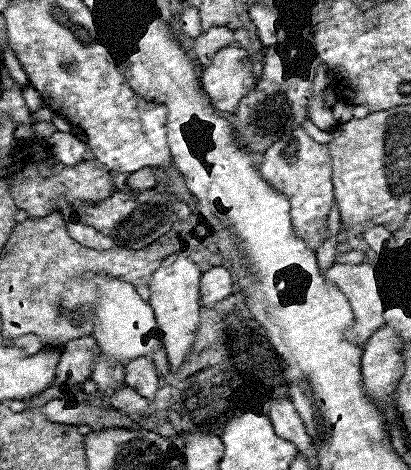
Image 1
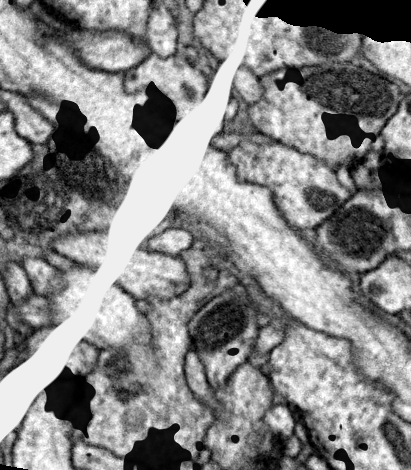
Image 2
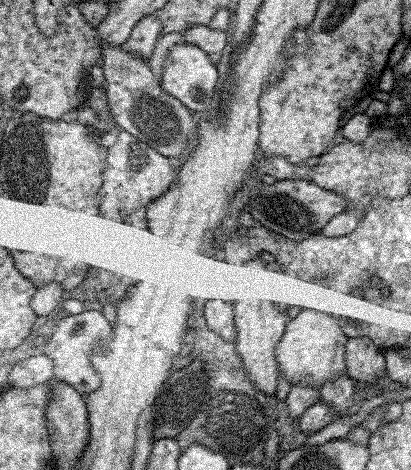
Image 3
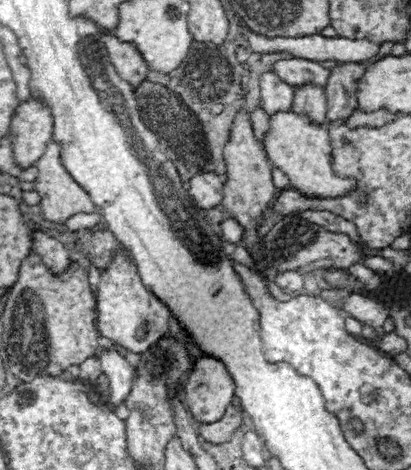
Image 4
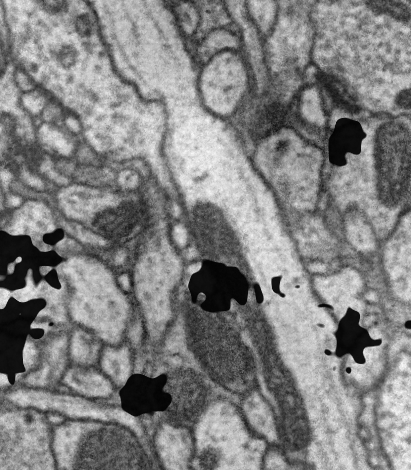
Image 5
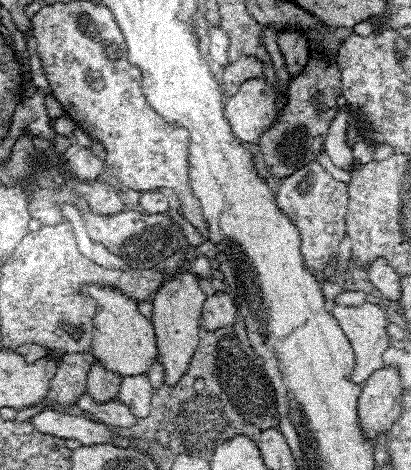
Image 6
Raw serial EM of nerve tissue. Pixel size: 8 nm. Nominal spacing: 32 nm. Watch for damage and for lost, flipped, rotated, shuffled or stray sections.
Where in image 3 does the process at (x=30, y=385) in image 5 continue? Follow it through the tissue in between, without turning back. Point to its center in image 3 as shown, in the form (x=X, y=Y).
(x=364, y=359)

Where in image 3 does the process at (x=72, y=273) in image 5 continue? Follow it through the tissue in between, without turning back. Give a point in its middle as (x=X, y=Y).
(x=311, y=350)

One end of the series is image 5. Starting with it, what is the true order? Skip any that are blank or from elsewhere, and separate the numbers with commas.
5, 4, 6, 1, 2, 3

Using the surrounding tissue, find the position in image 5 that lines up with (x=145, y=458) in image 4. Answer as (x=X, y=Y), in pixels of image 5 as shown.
(x=296, y=22)

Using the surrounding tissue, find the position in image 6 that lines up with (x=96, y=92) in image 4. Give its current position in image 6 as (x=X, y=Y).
(x=311, y=424)

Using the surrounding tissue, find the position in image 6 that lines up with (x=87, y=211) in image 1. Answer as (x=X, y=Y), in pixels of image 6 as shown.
(x=98, y=226)

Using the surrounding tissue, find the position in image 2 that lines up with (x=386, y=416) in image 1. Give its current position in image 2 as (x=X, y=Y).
(x=72, y=37)

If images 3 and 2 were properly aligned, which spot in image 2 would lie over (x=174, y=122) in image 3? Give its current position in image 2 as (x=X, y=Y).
(x=352, y=252)

